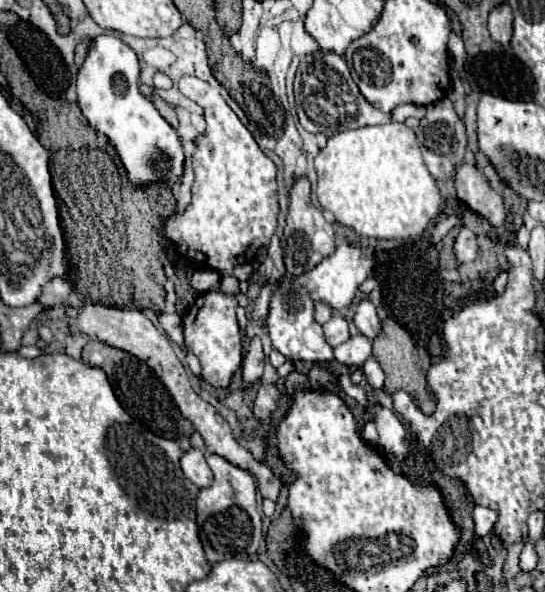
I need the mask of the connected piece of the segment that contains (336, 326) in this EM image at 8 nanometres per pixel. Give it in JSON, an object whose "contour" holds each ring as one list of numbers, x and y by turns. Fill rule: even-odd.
{"contour":[[332,316,326,326,324,326,324,334,326,334,326,340,332,348,344,344,348,338,350,338,350,332,348,332,348,322,342,318,342,316]]}

